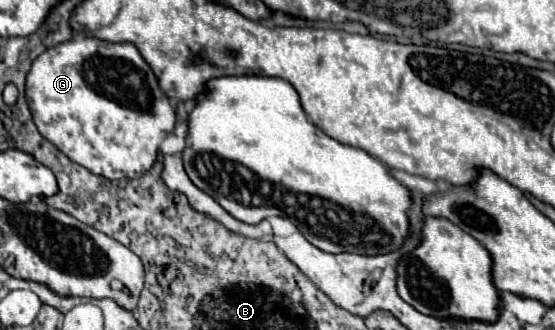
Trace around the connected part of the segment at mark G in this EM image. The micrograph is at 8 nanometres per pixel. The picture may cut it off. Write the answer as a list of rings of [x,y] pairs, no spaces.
[[[80,36],[48,48],[32,62],[26,78],[26,98],[30,100],[38,132],[70,160],[108,180],[120,180],[122,176],[140,178],[148,172],[156,162],[162,140],[172,134],[176,124],[176,110],[162,88],[158,88],[158,78],[134,44],[112,44]]]

